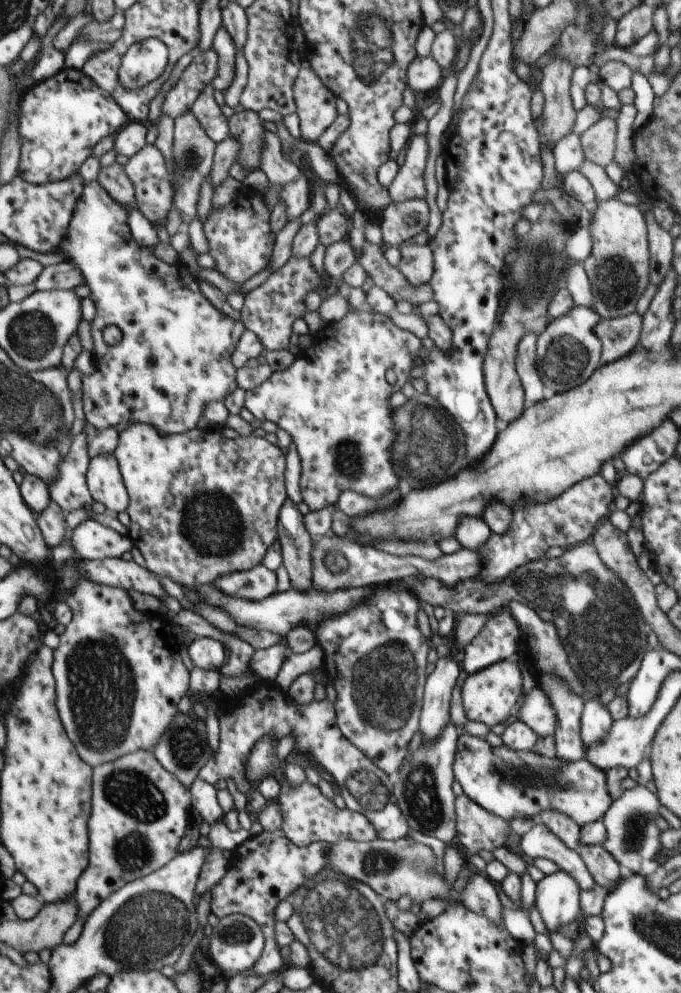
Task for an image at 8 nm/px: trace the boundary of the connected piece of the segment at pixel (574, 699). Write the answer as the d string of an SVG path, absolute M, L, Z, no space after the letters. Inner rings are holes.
M553 675L538 676L537 685L549 696L551 705L557 710L556 758L565 763L575 763L586 758L585 744L581 739L581 712L584 699L582 693L573 693L567 684Z

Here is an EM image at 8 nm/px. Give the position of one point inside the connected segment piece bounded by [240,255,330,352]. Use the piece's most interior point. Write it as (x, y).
(269, 311)

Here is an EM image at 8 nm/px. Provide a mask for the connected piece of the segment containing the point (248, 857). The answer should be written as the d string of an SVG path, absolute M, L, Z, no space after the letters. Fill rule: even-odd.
M281 828L271 833L264 831L239 844L233 852L233 857L229 858L224 878L215 887L210 888L210 910L218 918L242 913L256 920L263 930L265 947L251 970L257 977L278 974L284 966L284 958L280 955L281 946L276 940L276 907L296 889L302 888L302 884L312 880L325 866L328 846L330 845L324 841L318 841L299 847Z

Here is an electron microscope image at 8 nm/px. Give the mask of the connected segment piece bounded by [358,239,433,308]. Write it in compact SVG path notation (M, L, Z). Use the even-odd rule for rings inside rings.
M366 239L358 261L369 276L369 284L385 290L395 302L406 300L416 308L423 302L433 300L431 284L428 282L418 288L412 286L403 272L388 262L383 245L372 244Z

